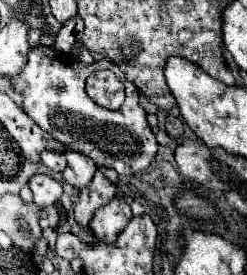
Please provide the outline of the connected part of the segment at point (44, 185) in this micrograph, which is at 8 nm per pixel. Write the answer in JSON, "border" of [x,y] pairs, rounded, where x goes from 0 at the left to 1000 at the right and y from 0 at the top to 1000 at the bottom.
{"border":[[[142,629],[117,644],[117,687],[126,702],[142,702],[142,738],[158,753],[190,753],[190,745],[215,745],[239,731],[247,702],[255,702],[255,680],[231,651],[198,644],[198,636],[174,636],[174,629]]]}

